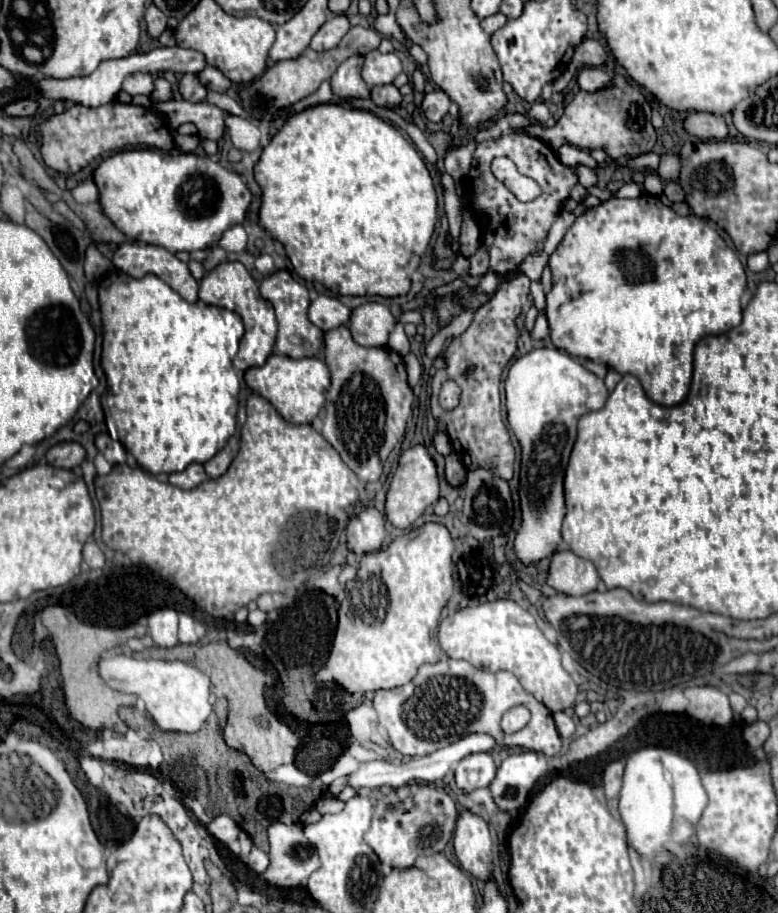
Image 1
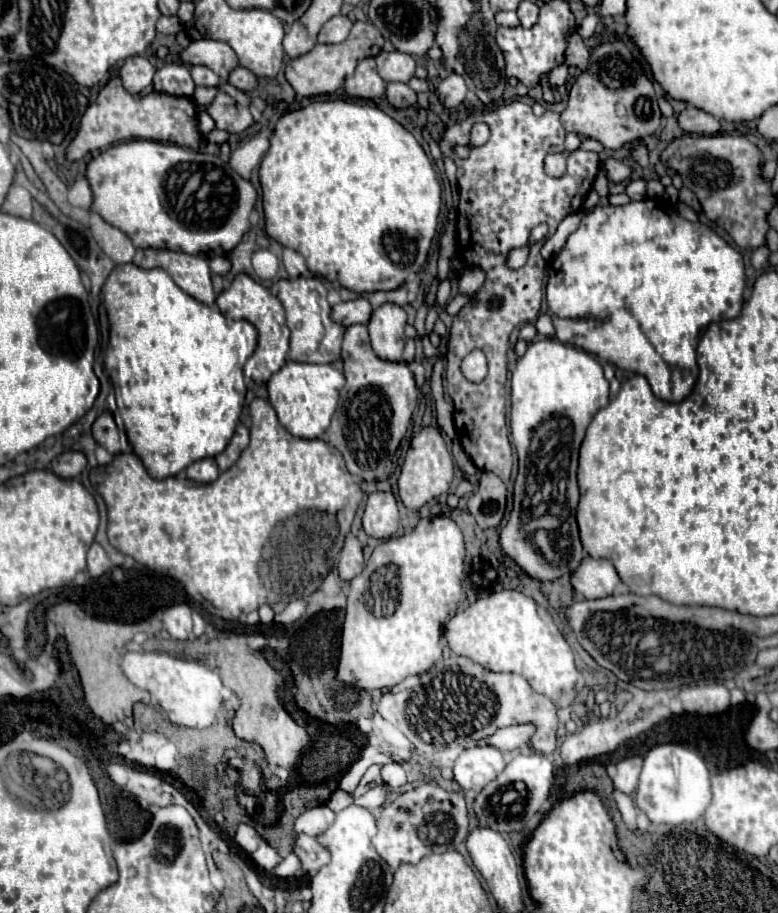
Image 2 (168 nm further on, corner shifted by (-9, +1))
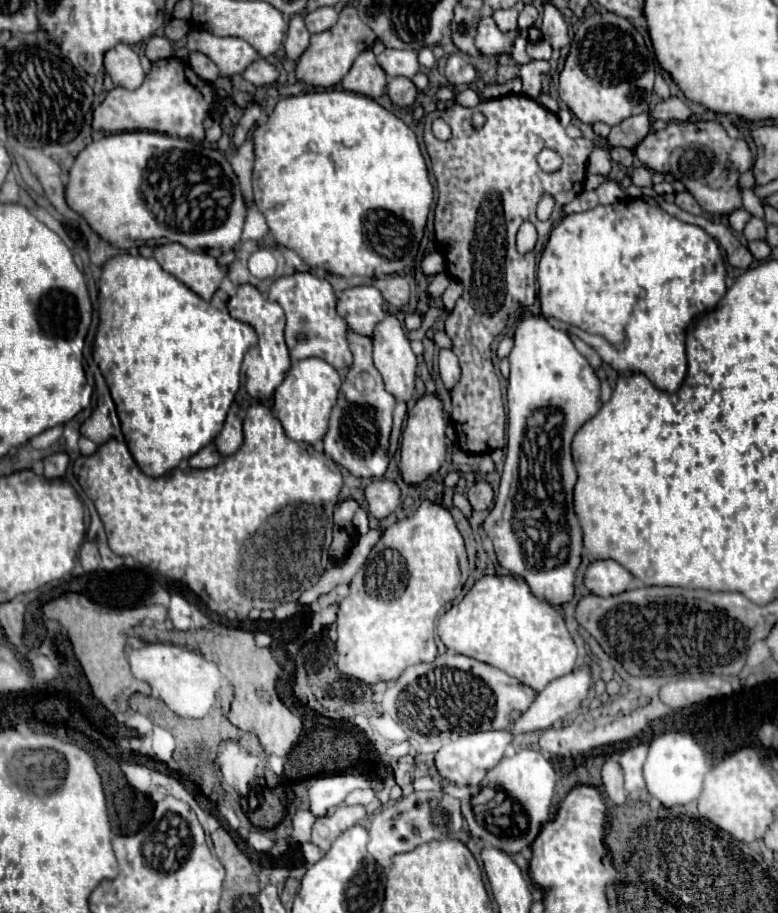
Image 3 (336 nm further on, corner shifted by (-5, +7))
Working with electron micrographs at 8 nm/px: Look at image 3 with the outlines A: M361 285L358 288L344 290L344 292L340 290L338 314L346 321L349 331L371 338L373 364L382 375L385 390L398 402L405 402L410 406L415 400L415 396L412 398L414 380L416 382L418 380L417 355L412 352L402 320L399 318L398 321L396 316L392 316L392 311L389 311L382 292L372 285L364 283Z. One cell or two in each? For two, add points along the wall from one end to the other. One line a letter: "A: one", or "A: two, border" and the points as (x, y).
A: two, border (389, 311), (385, 318), (373, 329), (371, 339)

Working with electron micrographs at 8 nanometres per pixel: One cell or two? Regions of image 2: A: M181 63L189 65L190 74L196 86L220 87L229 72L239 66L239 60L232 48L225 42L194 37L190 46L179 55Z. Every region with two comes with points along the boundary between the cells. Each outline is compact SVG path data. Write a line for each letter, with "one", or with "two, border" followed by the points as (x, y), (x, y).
A: two, border (189, 67), (191, 65), (205, 65), (221, 80)

